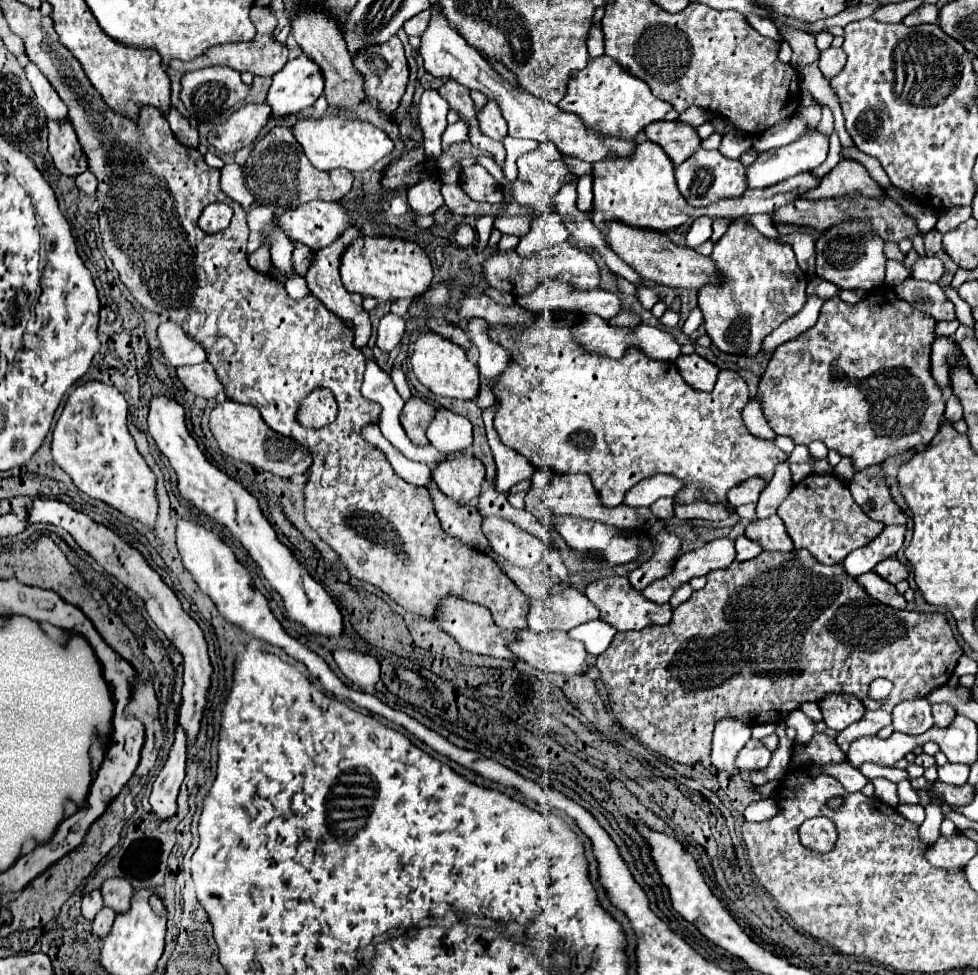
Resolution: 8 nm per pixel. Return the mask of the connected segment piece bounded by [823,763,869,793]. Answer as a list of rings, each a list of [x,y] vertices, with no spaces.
[[[849,763],[827,765],[827,767],[823,767],[823,771],[825,771],[825,773],[831,773],[835,779],[839,779],[841,785],[843,785],[843,789],[845,789],[845,793],[861,791],[861,789],[869,783],[869,779],[867,779],[859,769],[855,769],[855,767],[849,765]]]

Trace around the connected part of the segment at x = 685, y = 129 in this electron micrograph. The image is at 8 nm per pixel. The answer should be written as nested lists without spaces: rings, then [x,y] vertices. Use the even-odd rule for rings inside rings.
[[[681,121],[651,123],[647,125],[645,135],[647,139],[659,143],[665,149],[665,153],[671,157],[675,167],[687,161],[701,147],[701,139],[697,131],[691,125],[683,125]]]

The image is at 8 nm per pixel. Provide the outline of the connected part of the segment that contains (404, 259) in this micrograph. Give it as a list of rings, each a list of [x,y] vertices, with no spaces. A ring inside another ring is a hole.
[[[361,237],[347,247],[341,257],[341,281],[345,289],[375,297],[377,301],[415,299],[423,295],[433,281],[433,267],[421,245],[391,237]]]

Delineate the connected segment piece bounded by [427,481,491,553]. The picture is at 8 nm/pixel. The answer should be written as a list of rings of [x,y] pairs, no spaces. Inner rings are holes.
[[[431,481],[431,485],[427,485],[431,497],[433,497],[433,505],[435,505],[435,511],[437,511],[437,517],[443,525],[443,529],[457,537],[459,541],[463,541],[465,545],[481,551],[481,553],[489,553],[491,547],[489,547],[489,541],[487,537],[483,535],[481,531],[481,523],[483,523],[483,517],[479,515],[477,507],[473,505],[455,505],[437,485],[435,481]]]

